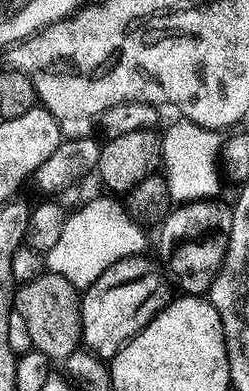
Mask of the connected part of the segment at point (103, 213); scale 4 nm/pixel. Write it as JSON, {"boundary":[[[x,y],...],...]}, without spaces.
{"boundary":[[[118,199],[91,200],[80,206],[76,212],[72,211],[65,222],[65,230],[61,230],[61,239],[53,245],[53,250],[45,253],[45,264],[50,271],[56,272],[61,278],[73,282],[73,286],[80,290],[87,289],[109,266],[121,262],[130,256],[138,256],[144,251],[147,240],[143,237],[144,229],[136,224],[127,214],[127,209]]]}

